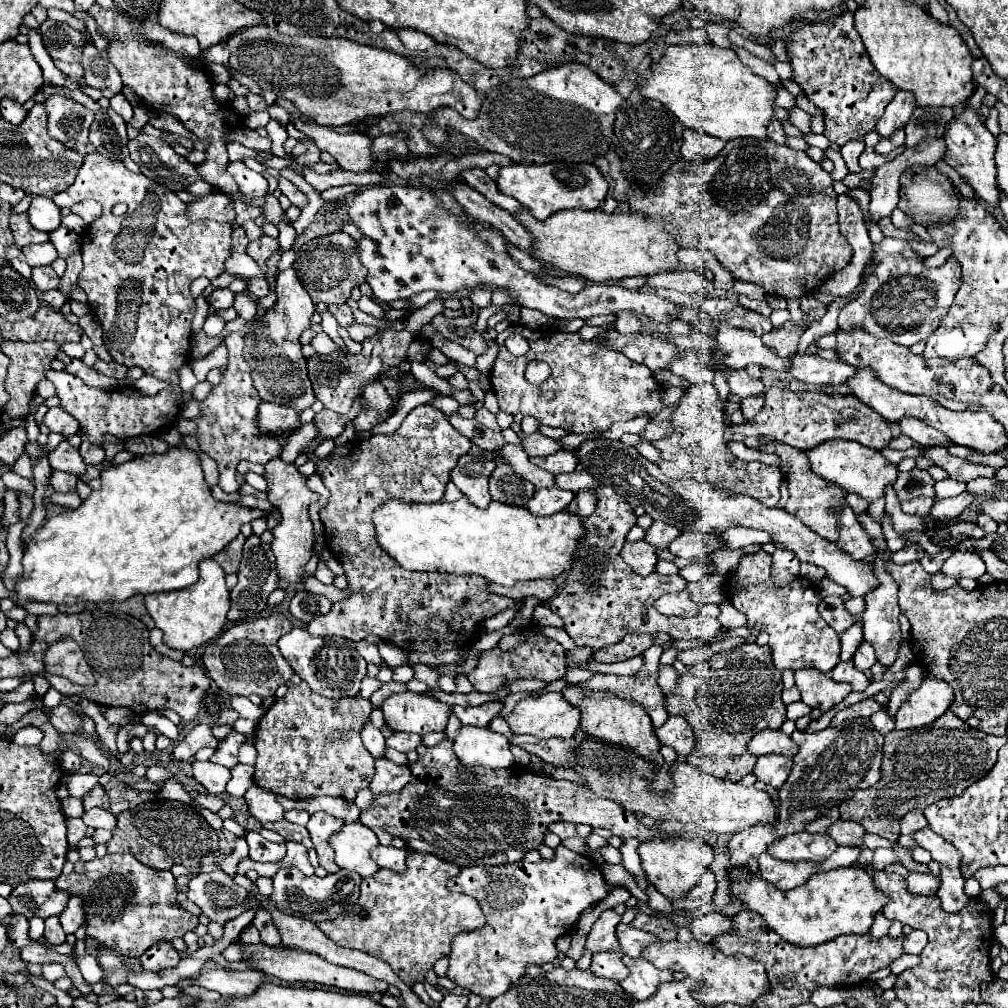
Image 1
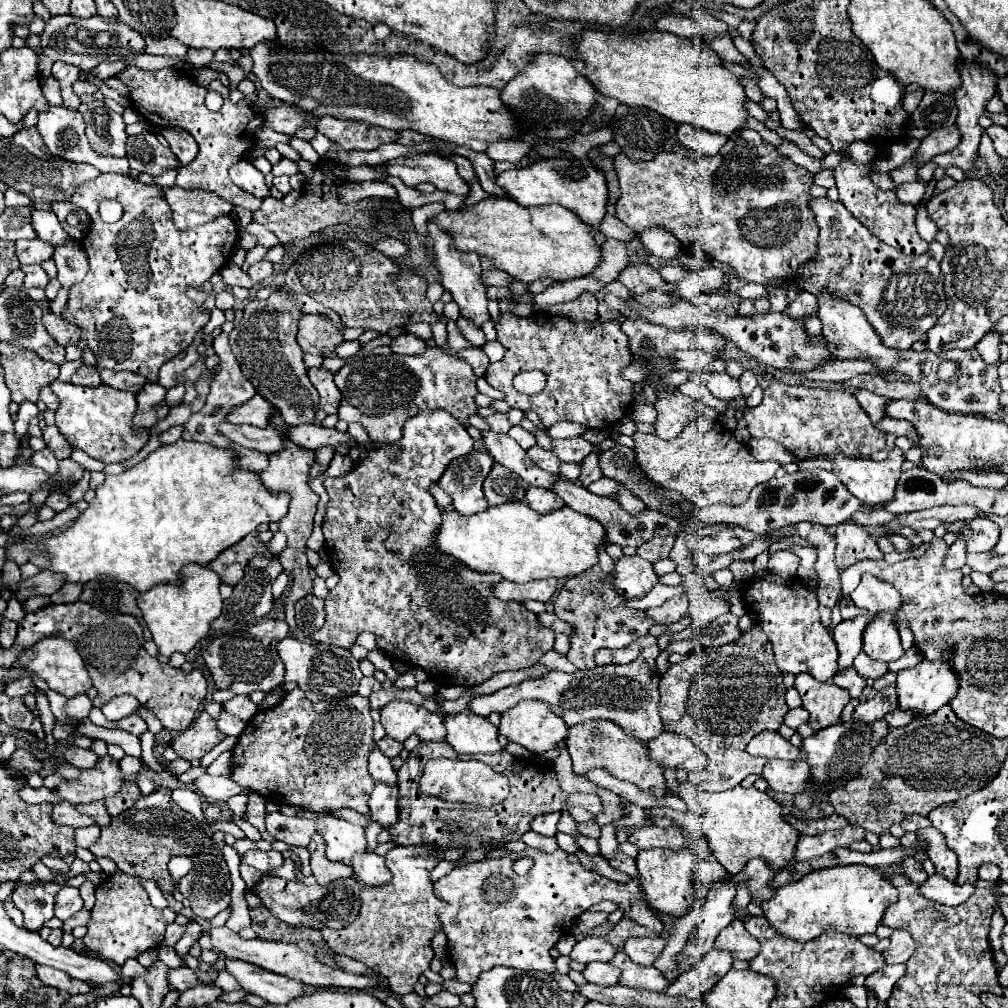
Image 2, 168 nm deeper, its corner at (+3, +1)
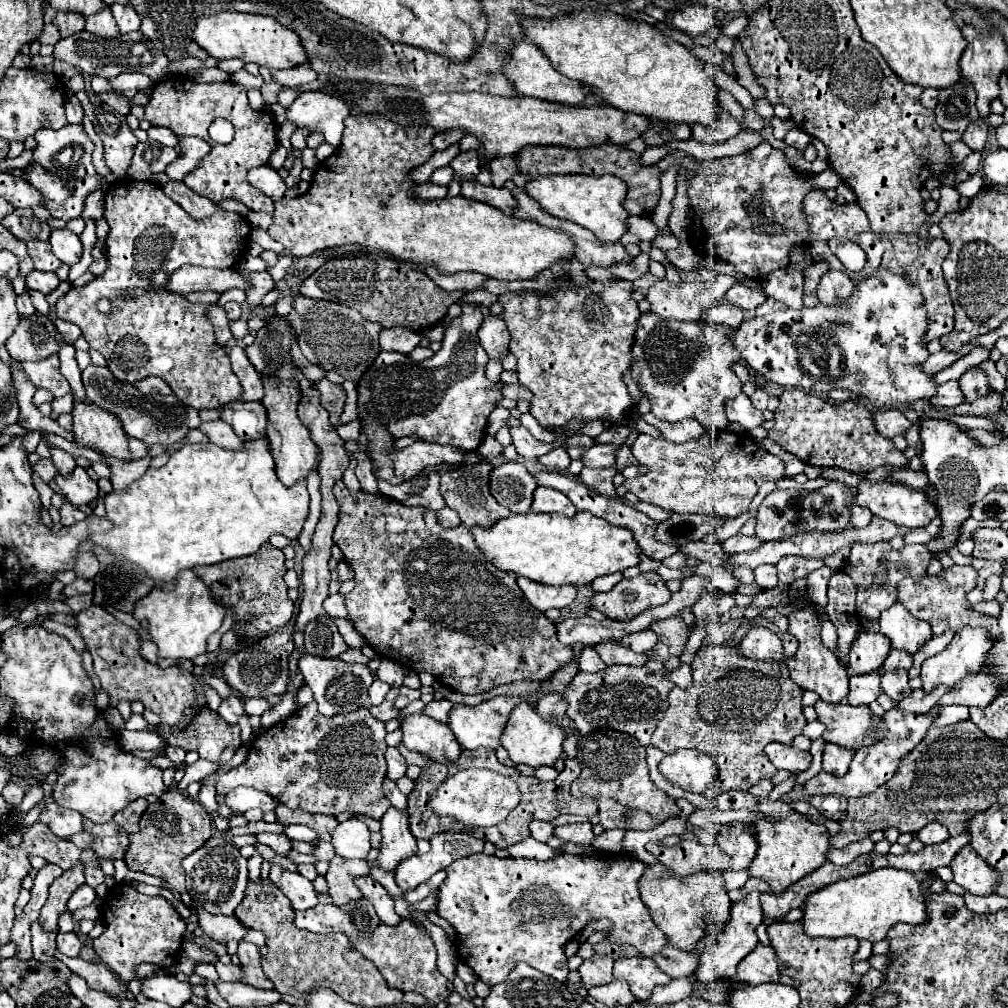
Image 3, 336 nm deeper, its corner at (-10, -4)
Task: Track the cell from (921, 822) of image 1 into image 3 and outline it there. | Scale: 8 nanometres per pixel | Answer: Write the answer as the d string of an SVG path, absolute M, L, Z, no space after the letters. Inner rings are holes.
M929 823L917 833L917 837L923 841L923 845L935 845L935 843L941 843L941 841L949 839L949 831L947 831L945 825Z

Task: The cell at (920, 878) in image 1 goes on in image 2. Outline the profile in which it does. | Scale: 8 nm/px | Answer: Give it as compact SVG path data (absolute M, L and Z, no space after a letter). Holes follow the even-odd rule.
M932 874L930 878L926 878L926 882L920 884L920 894L924 894L930 900L948 904L948 906L958 906L958 904L966 902L972 892L974 892L972 884L958 886L954 882L948 882L940 874Z

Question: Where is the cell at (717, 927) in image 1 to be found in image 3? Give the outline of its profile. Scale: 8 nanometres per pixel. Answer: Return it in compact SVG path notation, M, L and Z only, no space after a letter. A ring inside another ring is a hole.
M757 945L743 961L737 971L737 979L745 983L779 983L779 965L773 947Z

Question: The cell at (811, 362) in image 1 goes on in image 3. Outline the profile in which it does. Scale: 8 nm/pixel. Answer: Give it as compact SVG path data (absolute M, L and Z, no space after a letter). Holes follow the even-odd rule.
M947 381L939 385L937 395L931 399L931 403L939 407L955 407L955 405L961 405L963 401L965 401L965 395L961 395L961 387L957 381Z

